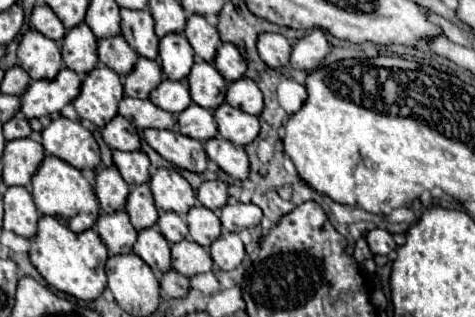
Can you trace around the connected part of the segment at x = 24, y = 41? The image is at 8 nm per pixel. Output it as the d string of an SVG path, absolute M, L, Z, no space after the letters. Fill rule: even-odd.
M31 28L21 36L19 48L17 48L19 66L33 78L55 78L57 72L63 68L59 44L47 36L43 36L39 30Z

